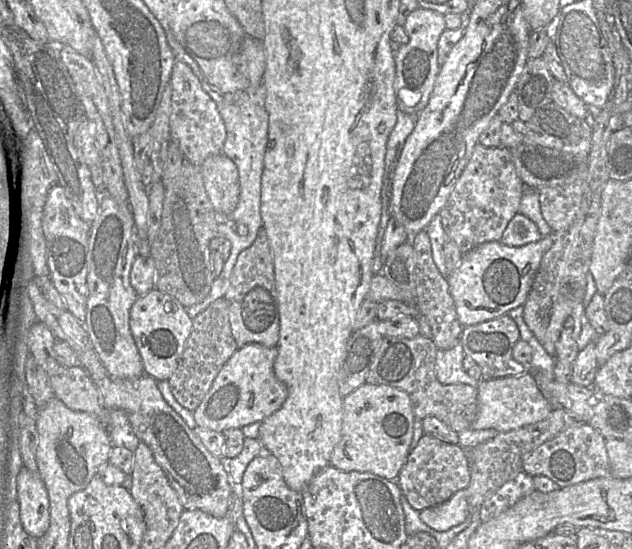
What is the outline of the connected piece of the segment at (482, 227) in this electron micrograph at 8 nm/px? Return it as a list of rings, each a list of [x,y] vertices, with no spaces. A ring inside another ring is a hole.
[[[479,142],[475,145],[470,160],[462,171],[439,215],[447,239],[456,243],[462,254],[492,241],[500,241],[509,221],[519,212],[519,205],[526,187],[519,178],[508,148],[489,148]]]

